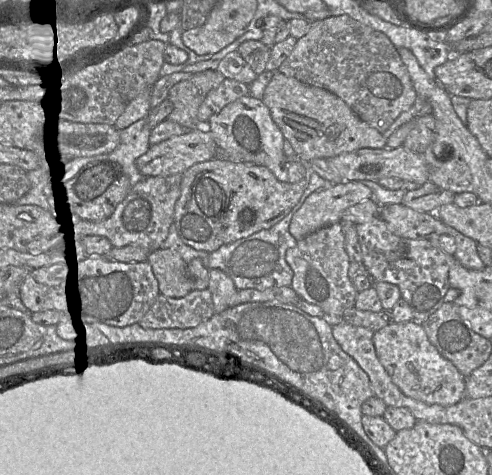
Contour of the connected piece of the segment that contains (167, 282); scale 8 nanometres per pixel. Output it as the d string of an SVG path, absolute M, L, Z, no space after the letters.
M159 248L150 252L148 262L158 281L161 295L181 298L194 290L187 273L187 263L177 251Z

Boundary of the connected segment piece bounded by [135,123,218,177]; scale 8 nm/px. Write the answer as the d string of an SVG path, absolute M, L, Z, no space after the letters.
M207 123L150 146L135 163L143 177L183 174L193 165L217 157L217 148Z

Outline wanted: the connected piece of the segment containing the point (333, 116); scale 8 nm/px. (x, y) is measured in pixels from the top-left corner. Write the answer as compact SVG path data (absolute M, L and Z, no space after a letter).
M274 71L262 101L284 138L292 145L296 157L304 164L315 158L331 158L361 148L386 147L387 139L383 134L361 120L337 95L279 71Z

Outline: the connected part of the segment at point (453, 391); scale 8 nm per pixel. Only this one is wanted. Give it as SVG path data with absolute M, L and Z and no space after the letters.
M392 322L374 333L373 343L381 364L406 396L442 406L453 405L464 398L466 377L439 353L421 323Z

